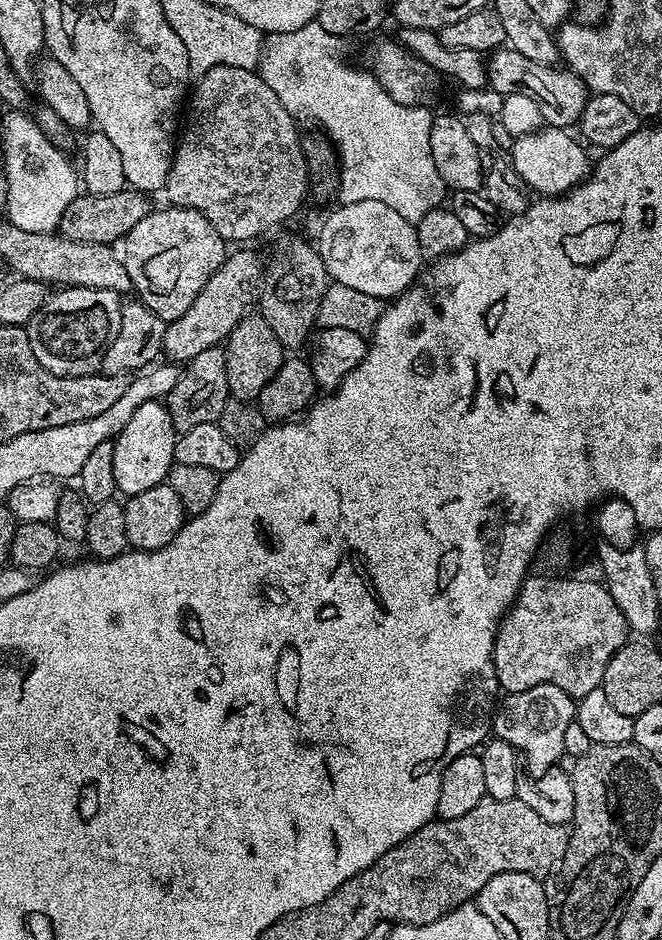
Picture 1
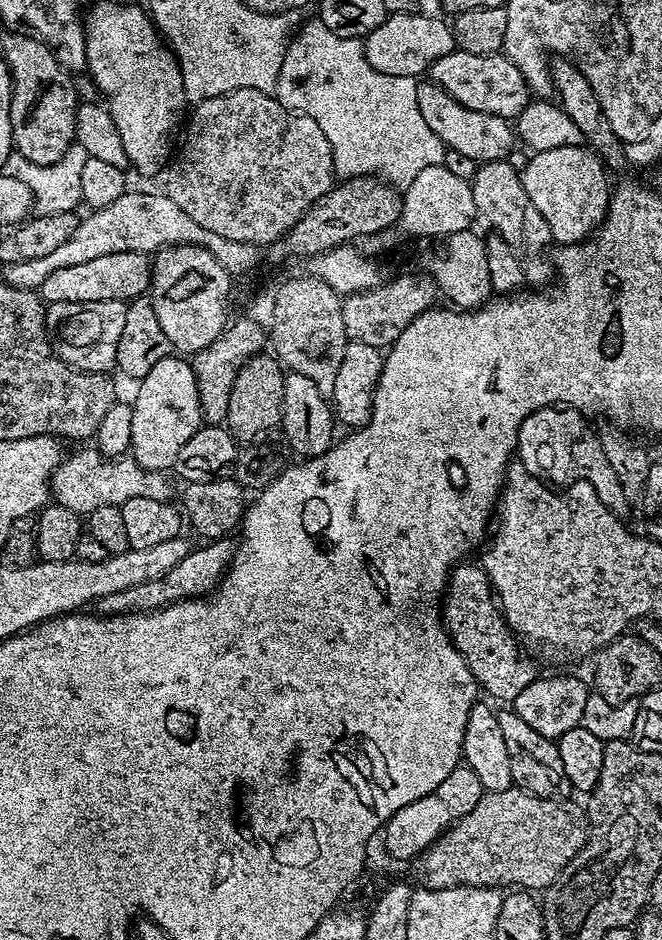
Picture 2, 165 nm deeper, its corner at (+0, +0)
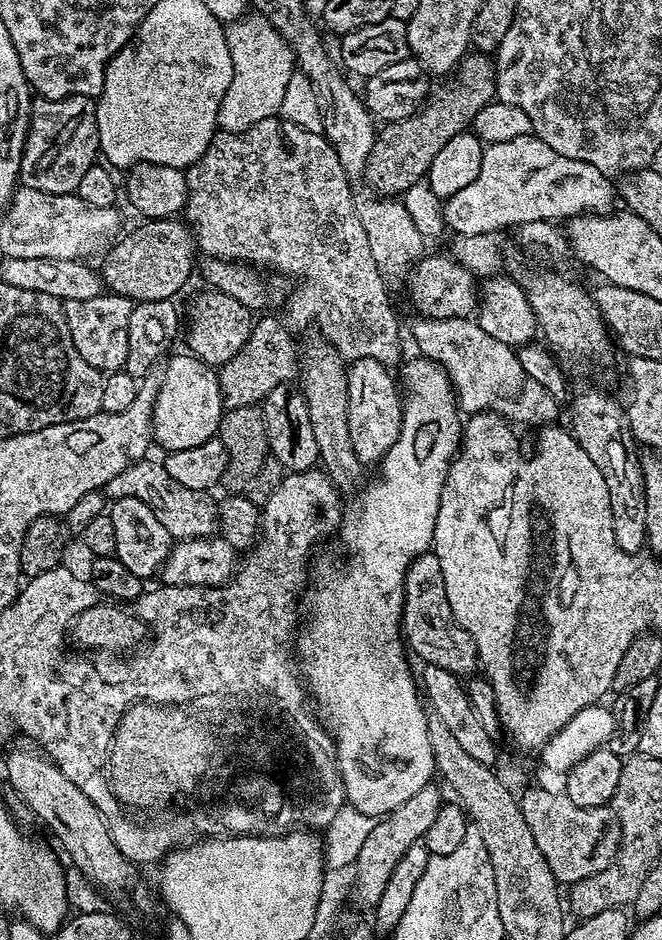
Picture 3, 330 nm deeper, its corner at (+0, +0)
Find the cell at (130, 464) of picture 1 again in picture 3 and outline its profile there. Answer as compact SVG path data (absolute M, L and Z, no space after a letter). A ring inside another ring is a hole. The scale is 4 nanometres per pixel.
M183 355L163 365L162 386L152 411L152 434L165 453L190 450L190 446L202 446L202 442L213 439L226 411L217 369L196 356Z

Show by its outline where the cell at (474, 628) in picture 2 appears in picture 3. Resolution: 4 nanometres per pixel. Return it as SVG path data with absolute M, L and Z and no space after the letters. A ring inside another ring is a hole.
M431 550L422 553L408 569L402 632L411 655L421 656L424 664L442 666L442 670L450 670L450 674L461 678L471 677L475 673L472 671L481 667L476 639L454 618L440 563L436 553Z

